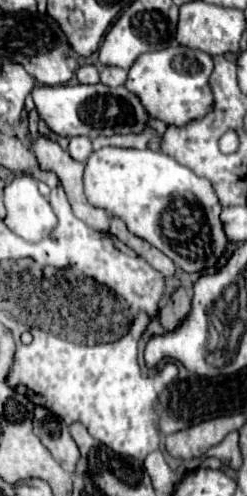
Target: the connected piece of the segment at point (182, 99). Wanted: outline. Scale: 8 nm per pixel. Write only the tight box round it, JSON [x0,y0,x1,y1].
[125,45,213,125]

